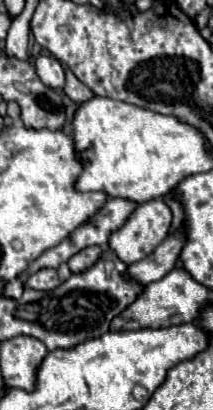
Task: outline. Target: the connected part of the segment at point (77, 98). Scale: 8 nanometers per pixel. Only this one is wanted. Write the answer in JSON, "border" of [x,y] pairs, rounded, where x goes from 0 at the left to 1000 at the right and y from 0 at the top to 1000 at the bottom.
{"border":[[[305,166],[305,210],[296,210],[296,224],[305,224],[343,249],[362,249],[362,254],[371,254],[371,249],[399,249],[399,244],[418,244],[418,239],[437,234],[437,224],[427,224],[390,200],[371,200],[324,166]]]}

